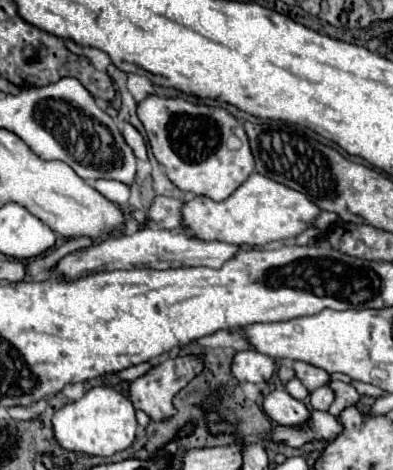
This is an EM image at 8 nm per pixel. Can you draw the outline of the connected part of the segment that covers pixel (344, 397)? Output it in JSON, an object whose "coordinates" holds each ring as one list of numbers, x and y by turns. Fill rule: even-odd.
{"coordinates":[[332,381,330,385,332,385,334,393,336,393,336,399,334,399,334,403,330,405,330,409,328,409,330,415,338,417,340,411,344,411,346,407,358,403,360,395,358,395,358,391,356,391,352,385,346,385,346,383,342,383,342,381]]}

